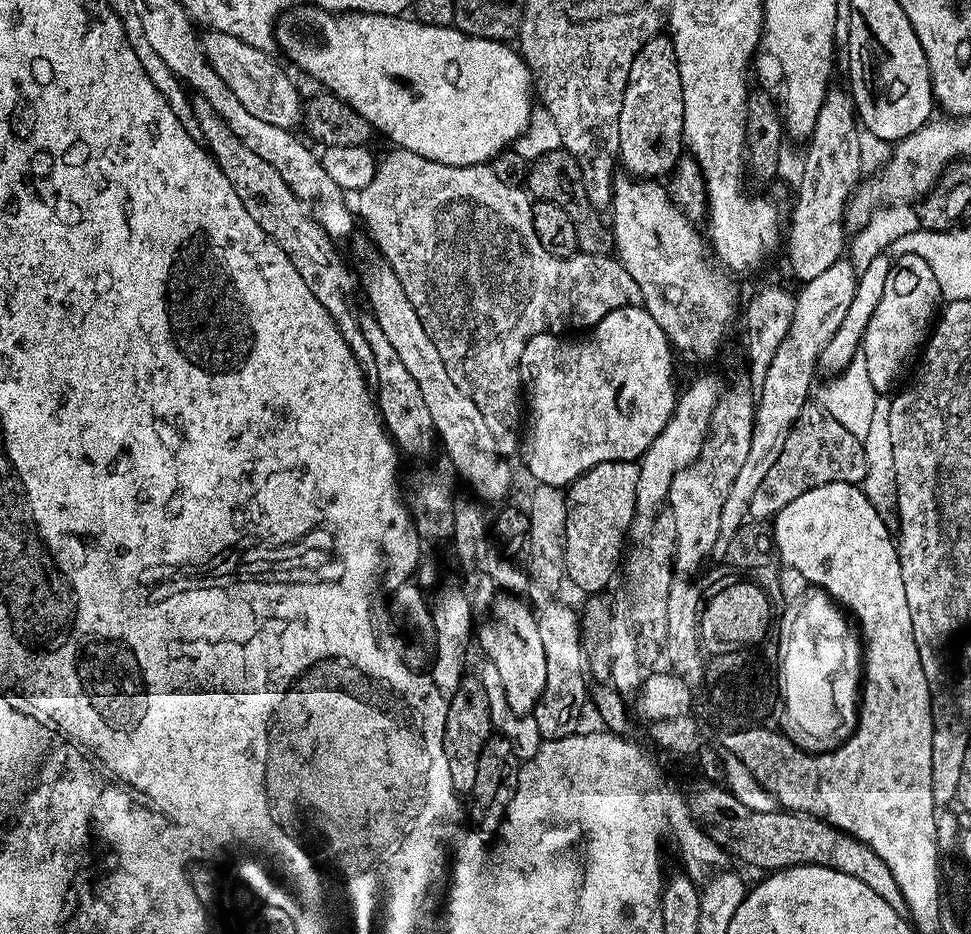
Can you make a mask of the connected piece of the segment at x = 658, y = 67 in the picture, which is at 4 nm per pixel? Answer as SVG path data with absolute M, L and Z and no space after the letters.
M657 34L644 43L630 66L630 78L622 98L622 114L618 114L619 163L637 178L664 178L675 169L686 145L683 132L682 78L678 74L678 58L674 54L672 37Z

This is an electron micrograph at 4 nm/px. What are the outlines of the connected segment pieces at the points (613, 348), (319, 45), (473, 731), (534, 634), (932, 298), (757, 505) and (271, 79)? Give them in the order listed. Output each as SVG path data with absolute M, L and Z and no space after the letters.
M628 304L625 308L614 310L610 314L606 314L606 318L598 321L587 334L581 336L584 336L581 340L568 340L572 338L565 338L554 332L543 332L530 338L530 342L526 342L526 350L522 350L520 359L522 388L525 393L532 392L532 397L529 400L527 397L526 400L527 407L528 404L532 407L532 425L529 428L527 425L526 435L522 440L522 456L524 452L524 464L528 467L528 472L533 476L533 481L536 484L549 484L555 488L567 489L583 472L589 472L591 468L602 462L639 461L645 450L654 442L654 438L658 438L658 434L662 434L676 405L678 387L676 388L675 382L672 381L674 349L668 343L668 335L664 333L662 326L658 326L658 322L654 322L654 318L650 318L650 314L643 306Z
M312 2L302 5L301 8L291 8L279 13L276 22L276 48L284 51L283 59L289 65L292 63L294 67L301 68L306 75L313 76L318 83L324 84L320 86L332 95L354 106L354 110L364 116L366 122L372 125L377 133L381 132L382 135L389 136L395 147L405 148L414 154L422 154L422 158L430 158L434 162L442 162L450 166L488 164L501 151L515 145L516 139L527 130L534 107L534 81L531 72L528 71L528 64L515 47L498 40L483 40L477 36L468 36L455 26L450 28L426 26L415 18L405 18L403 15L383 16L369 12L342 12L337 15L334 12L328 12L325 8L317 8Z
M472 674L468 676L464 681L459 681L456 684L456 693L452 695L452 701L450 706L446 710L446 726L444 727L444 749L446 750L446 766L450 766L450 782L454 786L454 790L458 794L471 794L474 790L474 778L478 778L478 758L482 754L482 750L486 746L486 742L492 739L494 735L494 729L492 727L492 719L490 718L490 702L486 702L486 690L482 686L479 675Z
M492 582L485 583L477 590L476 600L474 596L474 636L480 639L483 655L498 669L510 710L527 716L535 713L546 686L546 653L538 635L537 613L519 595L498 590Z
M917 256L895 257L889 277L886 278L882 298L870 317L862 343L870 386L874 386L876 393L888 394L897 387L896 379L907 370L908 363L915 356L917 359L918 353L923 349L941 304L938 278L934 278L934 270L930 270L927 262Z
M819 403L805 404L802 414L794 422L790 434L786 438L786 446L782 446L782 454L778 454L778 462L770 466L766 478L762 478L758 490L754 490L754 498L750 498L749 517L754 520L771 521L782 510L782 506L790 506L794 498L806 494L806 490L826 486L830 482L846 482L857 486L863 485L868 463L862 441L838 418L834 418Z
M208 30L205 33L202 43L208 64L214 66L218 78L222 78L222 82L226 82L230 90L234 90L238 102L242 102L242 106L246 106L251 115L256 115L262 122L289 130L301 125L302 96L300 100L300 92L296 89L295 82L284 73L285 65L279 59L276 61L275 55L258 50L250 46L247 40L239 40L238 37L222 31Z

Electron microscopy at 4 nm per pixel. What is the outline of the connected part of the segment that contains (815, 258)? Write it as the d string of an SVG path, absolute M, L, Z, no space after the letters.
M837 86L829 87L828 93L826 94L826 98L822 102L822 110L818 112L818 120L815 123L815 130L813 130L811 137L809 139L808 152L805 151L804 154L804 168L802 174L802 182L796 185L796 200L794 202L794 206L792 208L792 214L790 216L790 230L788 232L788 264L791 270L794 272L795 276L798 278L797 281L804 283L813 278L818 278L819 275L823 273L823 271L828 270L830 266L834 265L839 261L846 250L846 229L844 227L844 212L848 205L848 200L855 192L859 182L861 181L863 175L863 168L861 166L861 158L859 157L859 137L860 133L860 123L856 115L856 106L852 103L851 95L847 91L844 92L840 88L836 88Z

